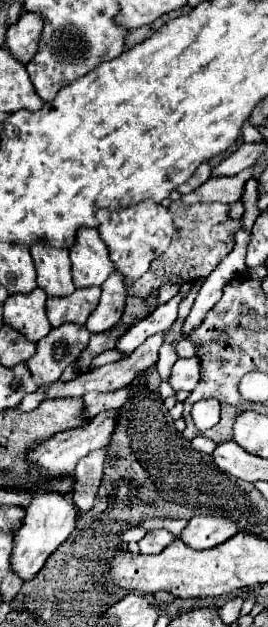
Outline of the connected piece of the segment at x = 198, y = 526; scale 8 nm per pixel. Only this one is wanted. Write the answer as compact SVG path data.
M195 516L189 520L187 528L181 532L181 540L197 550L213 548L235 536L239 528L227 518L213 518L213 516Z

